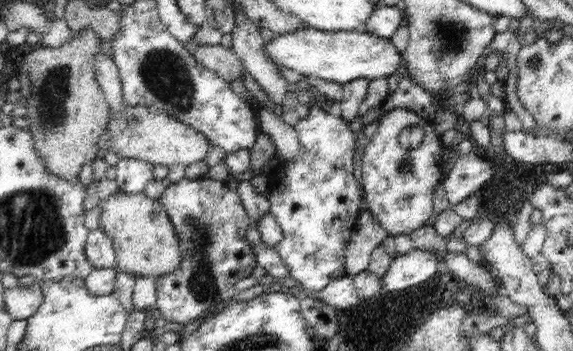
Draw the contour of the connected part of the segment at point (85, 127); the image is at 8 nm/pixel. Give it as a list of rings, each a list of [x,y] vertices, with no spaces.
[[[91,29],[79,31],[73,37],[72,42],[61,47],[47,49],[38,45],[27,54],[23,61],[29,73],[32,88],[31,94],[26,97],[26,117],[29,125],[25,129],[33,135],[35,152],[44,162],[46,170],[63,180],[75,180],[75,176],[79,176],[81,168],[87,162],[101,157],[97,143],[105,134],[112,116],[109,103],[105,100],[94,71],[95,56],[101,54],[101,38]]]

